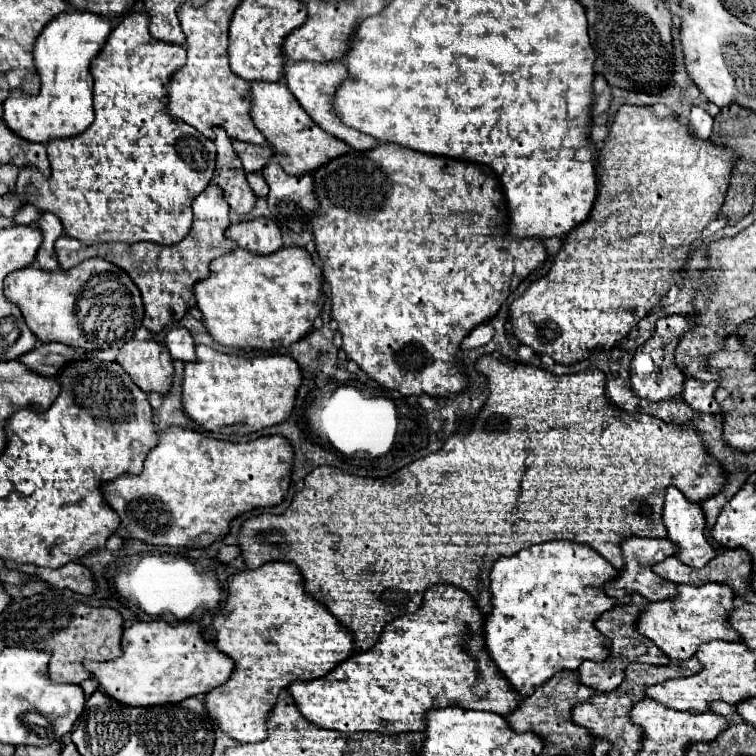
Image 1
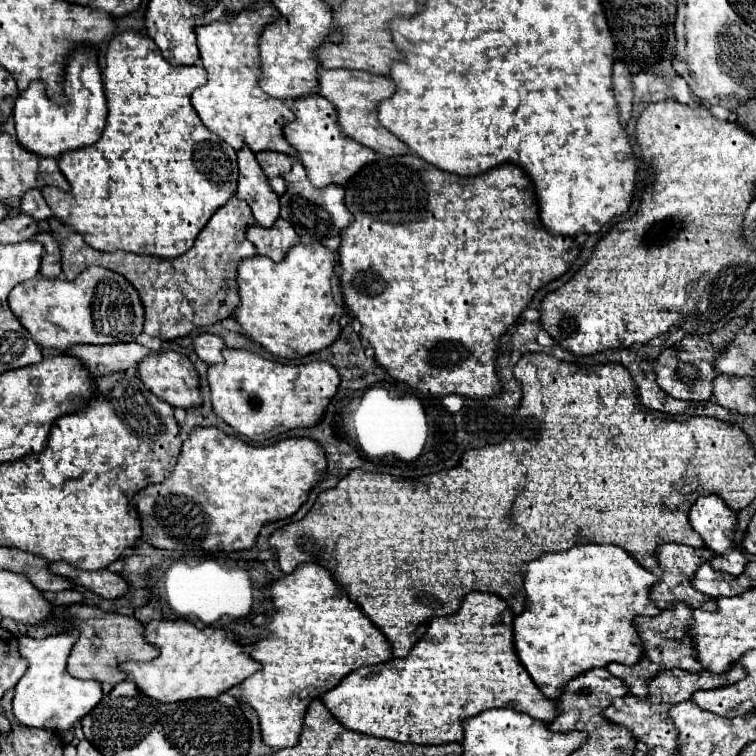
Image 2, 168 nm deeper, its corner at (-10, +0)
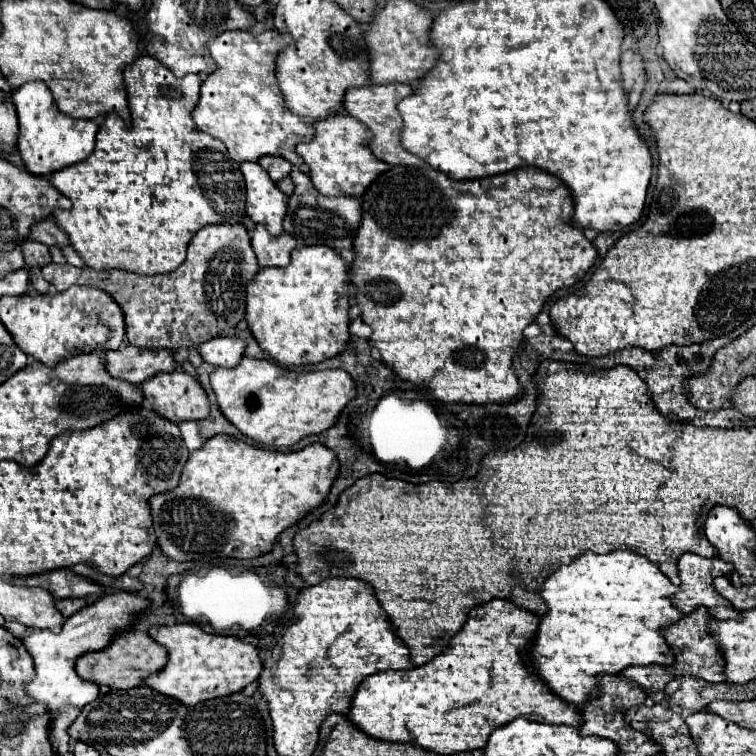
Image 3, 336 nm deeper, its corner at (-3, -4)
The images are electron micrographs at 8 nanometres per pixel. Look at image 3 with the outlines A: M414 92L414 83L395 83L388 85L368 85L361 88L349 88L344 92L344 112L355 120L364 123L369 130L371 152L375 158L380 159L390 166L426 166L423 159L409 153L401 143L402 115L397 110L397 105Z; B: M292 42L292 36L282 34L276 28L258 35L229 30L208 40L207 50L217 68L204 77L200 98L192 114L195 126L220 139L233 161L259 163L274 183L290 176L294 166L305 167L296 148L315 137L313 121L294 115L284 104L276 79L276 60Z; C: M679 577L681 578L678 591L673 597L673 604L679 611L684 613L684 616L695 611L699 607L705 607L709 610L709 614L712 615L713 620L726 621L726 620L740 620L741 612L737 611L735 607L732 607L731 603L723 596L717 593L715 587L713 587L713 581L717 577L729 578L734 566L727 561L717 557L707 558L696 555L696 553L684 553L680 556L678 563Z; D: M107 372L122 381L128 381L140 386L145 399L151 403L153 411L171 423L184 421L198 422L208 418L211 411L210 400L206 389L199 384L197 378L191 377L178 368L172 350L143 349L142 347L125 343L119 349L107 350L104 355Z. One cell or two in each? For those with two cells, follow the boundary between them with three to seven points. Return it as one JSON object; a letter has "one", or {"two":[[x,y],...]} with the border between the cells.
{"A":"one","B":{"two":[[256,161],[261,156],[270,154],[286,159],[293,166]]},"C":"one","D":{"two":[[178,369],[155,373],[139,385]]}}

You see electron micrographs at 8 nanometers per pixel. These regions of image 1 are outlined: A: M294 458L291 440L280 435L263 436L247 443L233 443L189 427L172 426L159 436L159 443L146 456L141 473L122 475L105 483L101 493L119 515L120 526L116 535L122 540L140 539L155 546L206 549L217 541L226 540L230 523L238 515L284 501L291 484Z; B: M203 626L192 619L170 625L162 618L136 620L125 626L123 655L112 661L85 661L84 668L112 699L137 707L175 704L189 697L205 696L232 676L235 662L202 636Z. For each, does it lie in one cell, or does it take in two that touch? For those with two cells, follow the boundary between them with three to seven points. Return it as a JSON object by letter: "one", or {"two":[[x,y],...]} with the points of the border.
{"A":"one","B":"one"}

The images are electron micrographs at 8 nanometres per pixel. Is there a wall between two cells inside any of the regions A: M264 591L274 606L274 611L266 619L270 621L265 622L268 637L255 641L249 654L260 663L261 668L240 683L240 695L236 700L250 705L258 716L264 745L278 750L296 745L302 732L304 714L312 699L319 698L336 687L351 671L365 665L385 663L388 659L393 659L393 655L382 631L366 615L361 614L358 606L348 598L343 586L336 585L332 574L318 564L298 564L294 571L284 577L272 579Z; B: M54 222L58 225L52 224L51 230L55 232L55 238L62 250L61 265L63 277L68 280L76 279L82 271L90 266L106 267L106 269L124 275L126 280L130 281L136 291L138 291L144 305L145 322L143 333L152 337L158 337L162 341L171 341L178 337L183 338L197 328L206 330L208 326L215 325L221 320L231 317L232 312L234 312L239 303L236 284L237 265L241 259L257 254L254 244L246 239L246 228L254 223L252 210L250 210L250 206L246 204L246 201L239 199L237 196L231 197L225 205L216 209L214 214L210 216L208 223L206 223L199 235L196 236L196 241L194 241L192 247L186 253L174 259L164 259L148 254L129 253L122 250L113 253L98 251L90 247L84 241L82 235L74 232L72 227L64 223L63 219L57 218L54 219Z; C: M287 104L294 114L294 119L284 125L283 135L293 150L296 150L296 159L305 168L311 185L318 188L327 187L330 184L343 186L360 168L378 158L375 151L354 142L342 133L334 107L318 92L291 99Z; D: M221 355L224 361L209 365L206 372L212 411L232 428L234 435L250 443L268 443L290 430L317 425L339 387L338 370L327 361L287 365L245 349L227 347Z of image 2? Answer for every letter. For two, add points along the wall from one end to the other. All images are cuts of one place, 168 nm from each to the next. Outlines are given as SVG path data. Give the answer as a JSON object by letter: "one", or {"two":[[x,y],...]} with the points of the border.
{"A":"one","B":"one","C":"one","D":"one"}

